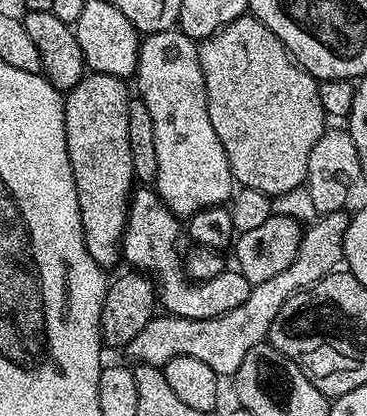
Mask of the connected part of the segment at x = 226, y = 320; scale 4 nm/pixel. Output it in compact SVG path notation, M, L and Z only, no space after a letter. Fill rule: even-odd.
M344 209L320 215L302 233L298 252L290 266L285 271L276 273L271 279L254 285L247 300L243 300L239 308L223 312L223 316L195 320L168 312L158 313L146 324L143 332L139 332L135 340L131 340L127 354L134 358L134 363L162 368L171 360L175 360L175 356L195 356L195 360L203 360L203 364L207 364L207 368L211 368L219 376L236 375L247 352L251 352L251 348L262 345L268 339L271 324L275 324L275 316L279 316L279 308L283 308L283 304L287 304L291 296L311 288L342 265L349 219L350 215Z

